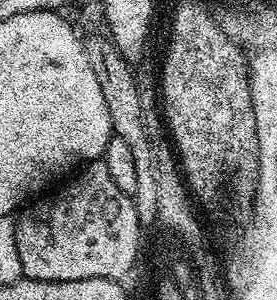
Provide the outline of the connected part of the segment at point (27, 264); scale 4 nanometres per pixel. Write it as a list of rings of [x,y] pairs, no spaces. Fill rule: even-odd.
[[[102,162],[85,163],[79,172],[80,177],[70,181],[53,198],[52,208],[28,206],[19,213],[16,220],[18,258],[22,258],[22,270],[27,279],[74,282],[84,278],[110,278],[123,281],[124,275],[136,264],[142,231],[135,199],[118,190],[114,178],[110,178],[110,170],[106,170]]]

